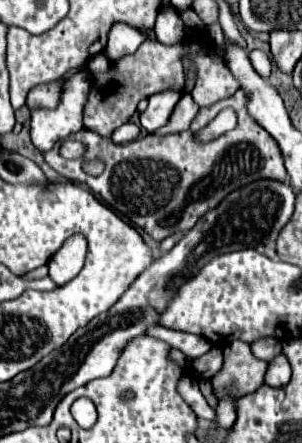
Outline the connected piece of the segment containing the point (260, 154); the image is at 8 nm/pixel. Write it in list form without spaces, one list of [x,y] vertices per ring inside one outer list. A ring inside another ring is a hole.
[[[237,90],[231,98],[221,100],[209,108],[201,108],[191,130],[167,136],[153,136],[133,140],[127,144],[115,144],[91,130],[81,130],[71,138],[85,144],[85,154],[77,160],[61,158],[59,146],[45,152],[47,164],[71,182],[85,182],[95,194],[99,194],[111,208],[123,214],[135,226],[141,226],[153,240],[161,242],[175,232],[191,230],[197,220],[213,210],[227,194],[239,190],[255,180],[285,182],[285,166],[277,142],[253,122],[245,110],[245,92]],[[223,108],[233,108],[237,114],[235,130],[225,132],[213,142],[199,144],[191,130],[199,130],[209,124]],[[101,158],[105,172],[101,176],[89,176],[81,170],[81,162]]]

